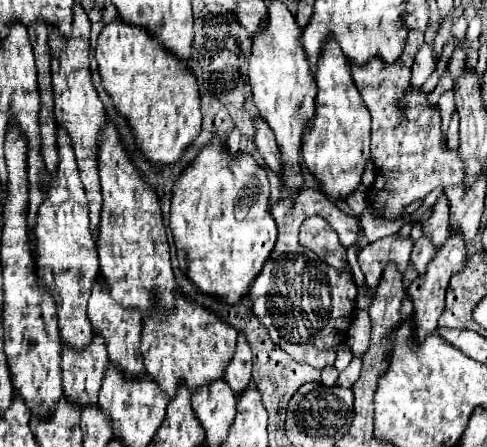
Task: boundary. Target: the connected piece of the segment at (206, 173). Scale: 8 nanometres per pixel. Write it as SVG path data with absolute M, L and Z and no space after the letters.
M214 138L198 158L182 172L174 186L170 228L176 244L180 270L198 292L240 304L250 284L260 274L276 242L276 222L268 212L270 182L250 154L236 158Z

